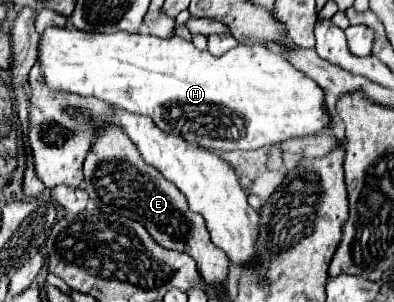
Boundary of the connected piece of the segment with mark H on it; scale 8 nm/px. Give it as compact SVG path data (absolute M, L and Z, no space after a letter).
M48 26L38 40L36 62L50 90L84 98L92 96L116 108L150 116L160 130L196 142L208 150L256 150L290 138L316 136L330 126L322 88L298 72L280 52L262 44L238 44L224 56L212 56L208 50L200 52L192 42L180 36L158 38L130 32L100 34L72 26Z

